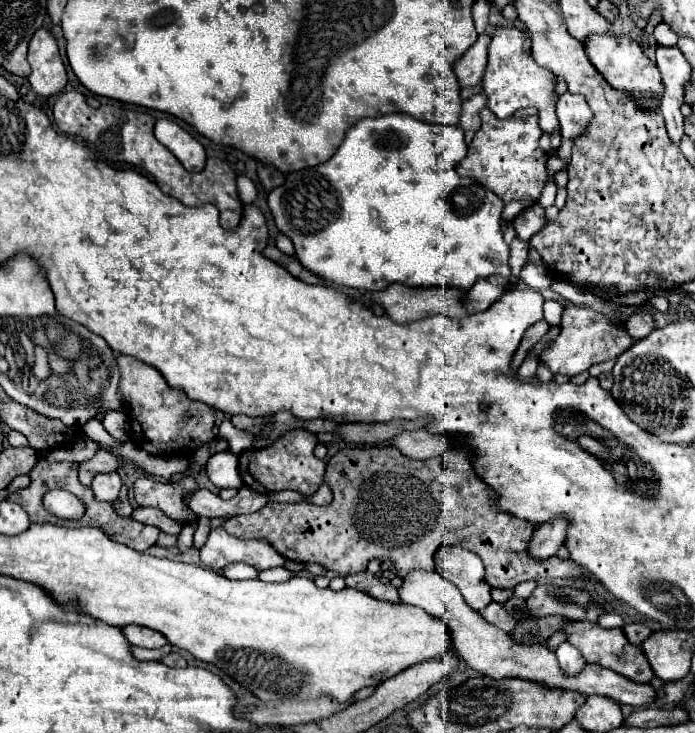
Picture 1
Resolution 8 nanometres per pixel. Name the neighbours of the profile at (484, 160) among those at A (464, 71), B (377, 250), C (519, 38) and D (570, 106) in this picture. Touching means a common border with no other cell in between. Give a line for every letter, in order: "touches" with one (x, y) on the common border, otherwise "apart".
A: apart
B: touches (480, 183)
C: touches (497, 115)
D: apart

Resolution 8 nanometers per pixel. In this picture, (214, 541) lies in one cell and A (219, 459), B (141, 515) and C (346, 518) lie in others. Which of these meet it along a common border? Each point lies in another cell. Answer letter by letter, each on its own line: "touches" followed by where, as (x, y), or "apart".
A: apart
B: apart
C: touches (254, 538)

